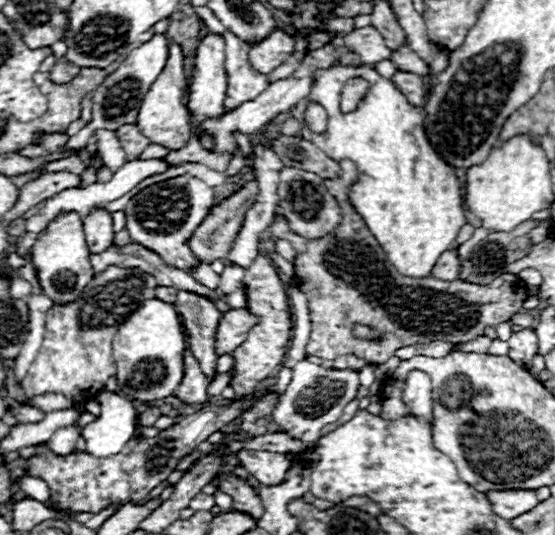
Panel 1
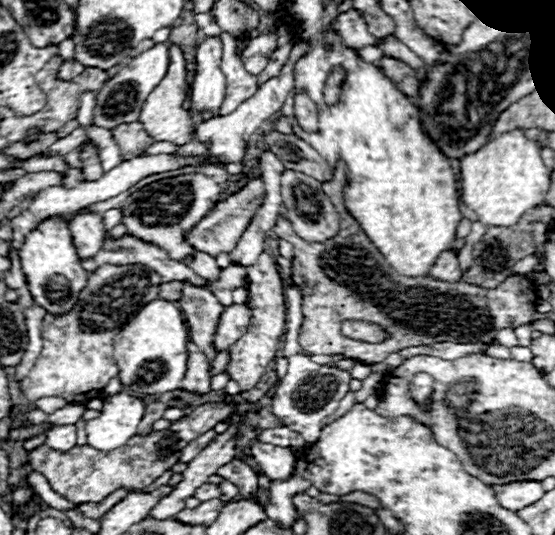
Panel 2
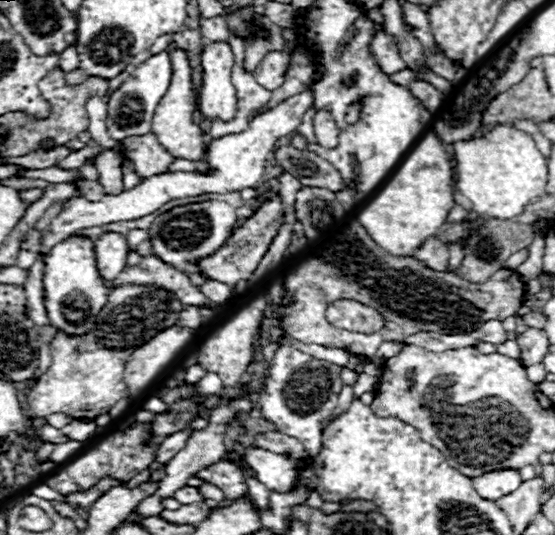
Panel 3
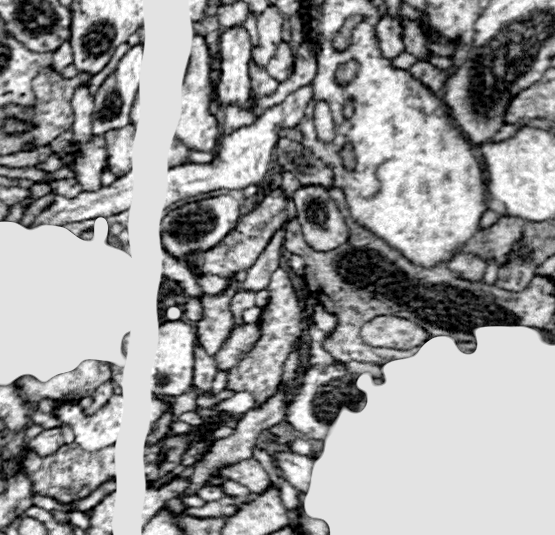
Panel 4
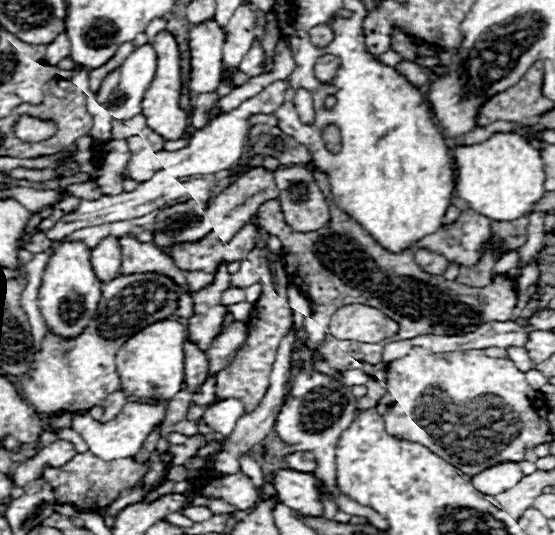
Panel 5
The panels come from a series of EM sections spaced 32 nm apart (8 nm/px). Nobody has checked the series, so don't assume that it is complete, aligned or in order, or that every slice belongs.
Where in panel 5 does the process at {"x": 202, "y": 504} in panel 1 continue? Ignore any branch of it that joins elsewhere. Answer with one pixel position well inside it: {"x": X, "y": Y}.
{"x": 197, "y": 514}

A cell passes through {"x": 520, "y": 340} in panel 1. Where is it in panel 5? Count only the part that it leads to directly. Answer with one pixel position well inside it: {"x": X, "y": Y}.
{"x": 542, "y": 345}

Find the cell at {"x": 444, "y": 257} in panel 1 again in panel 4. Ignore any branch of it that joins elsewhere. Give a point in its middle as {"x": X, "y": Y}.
{"x": 472, "y": 269}

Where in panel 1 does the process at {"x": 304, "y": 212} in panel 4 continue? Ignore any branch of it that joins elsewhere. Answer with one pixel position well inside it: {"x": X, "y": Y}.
{"x": 308, "y": 205}

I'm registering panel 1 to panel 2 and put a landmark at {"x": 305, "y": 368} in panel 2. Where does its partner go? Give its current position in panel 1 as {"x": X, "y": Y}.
{"x": 311, "y": 375}

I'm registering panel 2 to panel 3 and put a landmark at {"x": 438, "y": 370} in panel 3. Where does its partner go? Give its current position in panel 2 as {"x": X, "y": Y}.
{"x": 453, "y": 377}

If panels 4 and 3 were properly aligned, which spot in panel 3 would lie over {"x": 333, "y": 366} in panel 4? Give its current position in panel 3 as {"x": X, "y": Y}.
{"x": 298, "y": 350}

